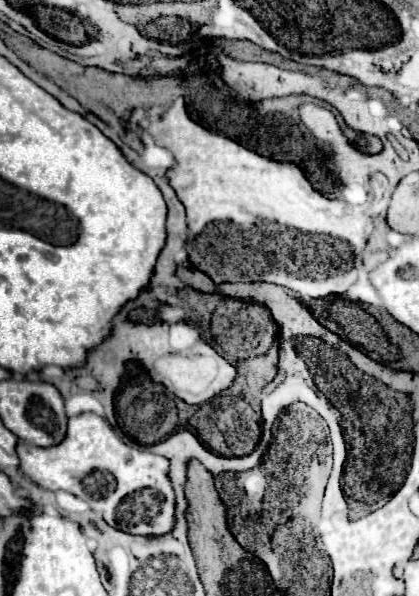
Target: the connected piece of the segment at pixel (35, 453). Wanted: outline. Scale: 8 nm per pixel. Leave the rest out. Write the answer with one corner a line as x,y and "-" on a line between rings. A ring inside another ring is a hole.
96,413
68,419
68,435
58,447
34,447
18,443
20,469
40,487
68,491
84,499
102,519
118,531
142,537
162,537
174,531
176,493
168,477
170,461
162,455
126,445
-
158,509
158,511
156,511

